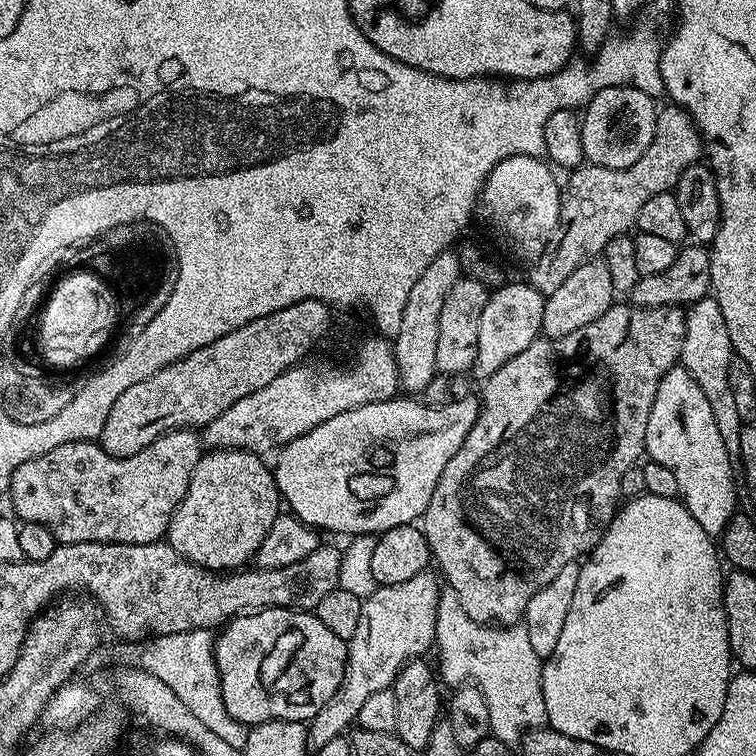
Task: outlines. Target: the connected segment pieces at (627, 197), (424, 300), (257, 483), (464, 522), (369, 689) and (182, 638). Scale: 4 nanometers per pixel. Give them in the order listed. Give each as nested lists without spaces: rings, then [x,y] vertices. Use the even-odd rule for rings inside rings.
[[[667,107],[659,109],[656,136],[650,142],[646,154],[642,154],[642,158],[638,158],[634,166],[622,170],[610,170],[597,164],[585,163],[567,173],[568,181],[563,181],[560,193],[560,215],[554,224],[554,235],[544,252],[531,265],[530,283],[544,297],[554,294],[554,290],[558,290],[558,286],[562,286],[562,282],[566,282],[566,278],[570,278],[570,274],[578,270],[578,266],[597,259],[603,253],[606,242],[610,242],[610,238],[631,233],[636,228],[638,210],[642,210],[648,199],[654,198],[654,194],[673,191],[678,178],[682,178],[682,172],[701,159],[702,137],[691,115],[685,109]]]
[[[449,250],[438,254],[430,266],[426,266],[422,278],[414,282],[414,290],[410,290],[410,298],[406,298],[406,310],[402,310],[402,326],[394,338],[396,353],[396,369],[400,379],[400,387],[405,393],[423,393],[426,386],[438,375],[436,359],[438,358],[438,317],[442,315],[442,306],[446,302],[446,294],[450,294],[454,282],[462,278],[460,260],[455,251]]]
[[[217,448],[203,453],[194,466],[194,474],[190,478],[188,493],[182,498],[180,505],[170,518],[170,526],[166,533],[167,544],[187,560],[200,568],[213,570],[240,570],[244,564],[255,557],[262,546],[262,540],[274,526],[274,518],[281,515],[282,497],[273,469],[264,465],[265,457],[255,452],[234,450],[233,448]]]
[[[616,302],[606,310],[606,314],[602,314],[602,318],[582,326],[582,330],[574,330],[574,334],[566,334],[557,340],[541,338],[530,342],[530,346],[526,346],[522,354],[510,358],[510,362],[506,362],[502,370],[490,374],[483,381],[484,396],[482,395],[478,418],[470,434],[466,434],[466,442],[458,446],[458,454],[454,454],[454,458],[446,462],[446,470],[442,470],[438,486],[434,486],[434,494],[430,494],[430,502],[422,517],[424,537],[432,551],[433,561],[437,565],[440,563],[439,573],[447,587],[453,588],[458,594],[458,602],[462,602],[466,614],[470,614],[479,624],[511,626],[517,623],[523,617],[530,598],[534,598],[534,594],[538,594],[538,590],[542,590],[546,582],[551,582],[558,570],[562,570],[562,566],[577,563],[581,558],[587,557],[603,538],[608,523],[616,517],[618,511],[616,500],[621,499],[622,474],[637,467],[645,455],[646,422],[650,418],[658,386],[665,374],[680,364],[685,315],[685,309],[680,306],[638,308],[631,302]]]
[[[435,571],[414,574],[407,582],[398,582],[398,586],[379,585],[376,591],[362,600],[362,618],[358,618],[358,627],[354,630],[354,638],[346,641],[348,645],[348,666],[344,671],[344,682],[336,691],[336,696],[327,706],[320,708],[318,714],[308,724],[308,744],[313,749],[326,746],[330,738],[338,738],[347,733],[356,724],[358,709],[366,703],[366,698],[374,694],[374,690],[391,688],[396,676],[411,660],[419,660],[436,642],[436,612],[440,606],[442,580]]]
[[[195,628],[179,631],[178,634],[141,638],[135,641],[125,639],[101,644],[87,656],[83,671],[111,670],[116,666],[130,666],[148,671],[174,691],[176,697],[192,711],[210,731],[217,734],[235,749],[243,751],[248,737],[247,725],[230,718],[225,703],[221,700],[221,678],[218,674],[215,656],[215,635],[211,629]]]

